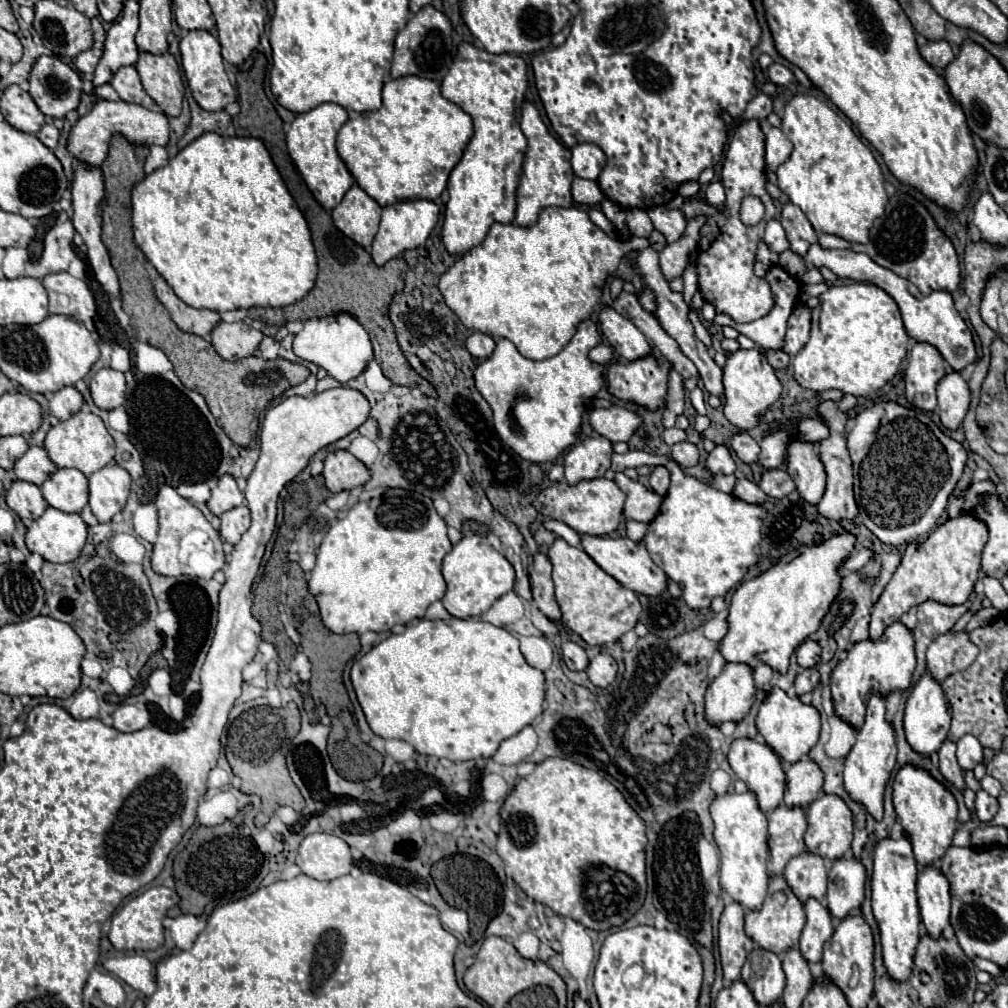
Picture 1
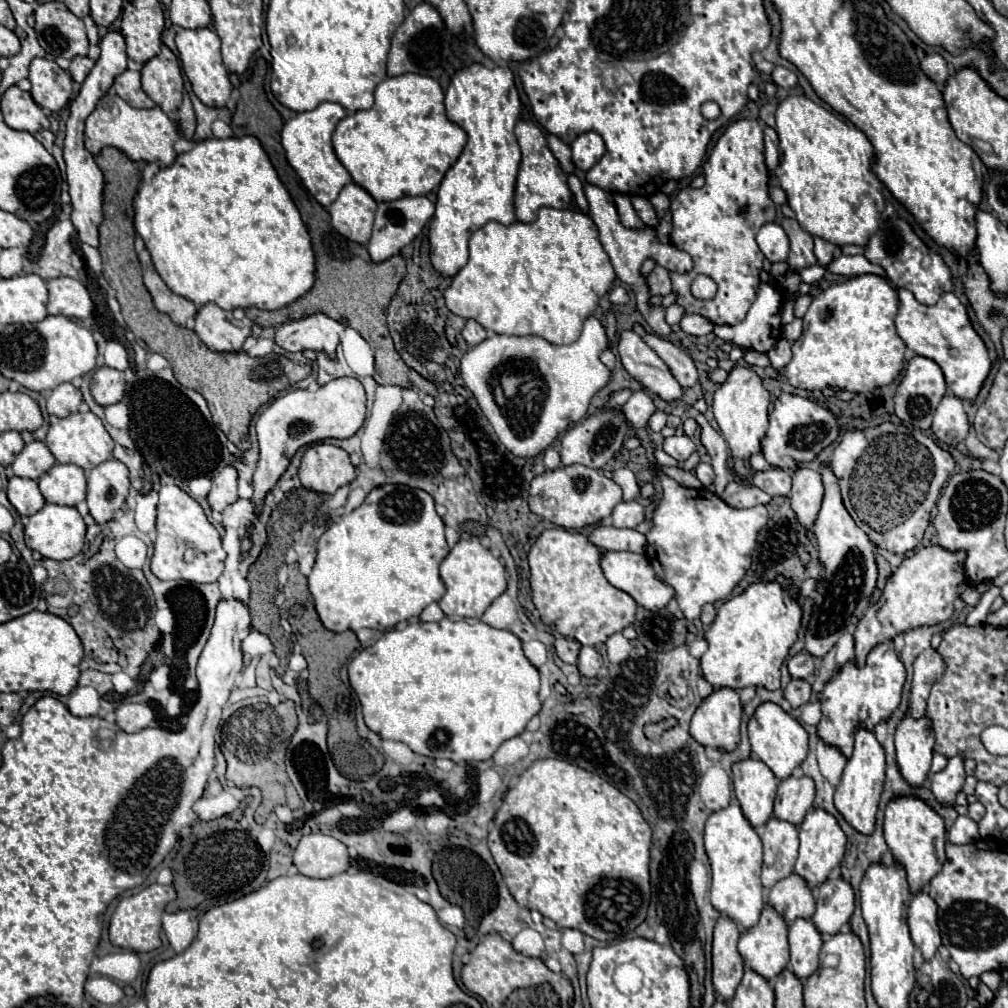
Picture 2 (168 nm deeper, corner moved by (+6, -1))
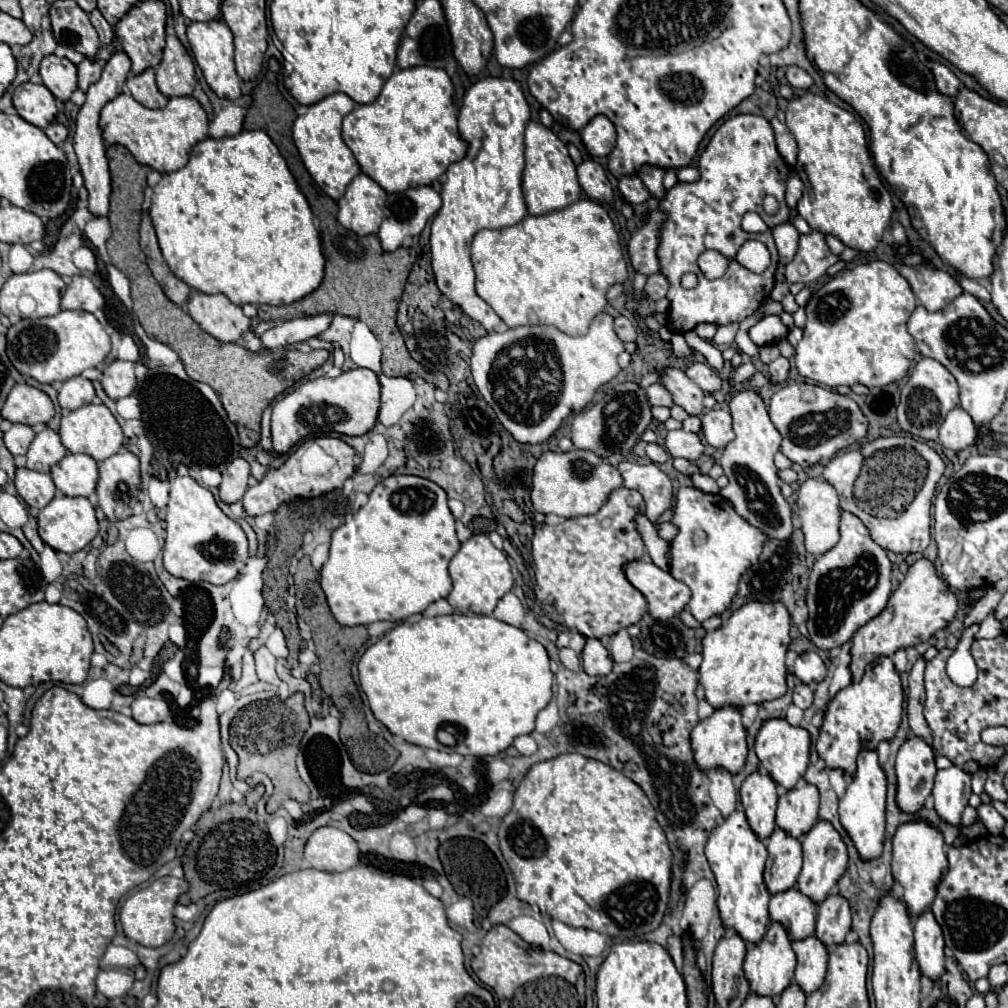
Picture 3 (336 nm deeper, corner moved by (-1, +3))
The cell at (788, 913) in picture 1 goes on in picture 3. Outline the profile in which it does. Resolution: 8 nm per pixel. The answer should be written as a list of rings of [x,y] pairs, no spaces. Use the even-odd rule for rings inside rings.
[[[770,922],[766,936],[758,944],[750,944],[744,960],[744,974],[746,980],[750,982],[750,990],[758,996],[770,996],[778,998],[786,986],[792,984],[794,980],[794,968],[796,968],[796,954],[792,952],[790,938],[786,930],[778,922]]]

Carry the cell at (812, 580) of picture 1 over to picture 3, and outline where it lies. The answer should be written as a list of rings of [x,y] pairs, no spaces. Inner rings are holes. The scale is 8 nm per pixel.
[[[750,602],[730,620],[702,640],[702,666],[698,670],[704,698],[712,708],[762,704],[786,694],[786,650],[790,644],[790,614],[782,602]]]

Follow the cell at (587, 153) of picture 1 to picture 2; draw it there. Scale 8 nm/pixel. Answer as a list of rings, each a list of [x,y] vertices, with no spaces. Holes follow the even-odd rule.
[[[587,132],[587,134],[581,134],[571,144],[571,150],[573,150],[573,164],[575,164],[575,168],[581,170],[581,172],[587,172],[605,154],[605,144],[603,144],[603,138],[599,134]]]

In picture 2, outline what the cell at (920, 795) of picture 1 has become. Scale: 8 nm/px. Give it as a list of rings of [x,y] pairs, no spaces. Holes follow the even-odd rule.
[[[897,796],[885,808],[885,842],[895,860],[903,864],[911,892],[919,892],[945,862],[945,820],[917,796]]]

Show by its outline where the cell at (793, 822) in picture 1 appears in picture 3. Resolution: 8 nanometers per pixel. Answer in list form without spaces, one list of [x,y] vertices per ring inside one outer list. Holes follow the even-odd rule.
[[[776,828],[768,840],[768,866],[764,882],[770,894],[780,894],[796,886],[796,878],[802,868],[802,846],[796,838],[790,838],[784,830]]]

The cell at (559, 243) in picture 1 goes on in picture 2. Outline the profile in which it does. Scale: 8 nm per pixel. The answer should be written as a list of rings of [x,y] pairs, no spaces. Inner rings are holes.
[[[541,208],[539,214],[537,214],[537,220],[531,222],[531,224],[513,222],[509,226],[503,226],[499,222],[487,222],[483,228],[479,228],[469,240],[469,262],[453,276],[451,286],[445,288],[445,292],[443,292],[443,298],[445,298],[445,306],[453,314],[457,314],[457,316],[461,316],[465,320],[475,320],[489,332],[507,334],[507,336],[539,336],[539,338],[543,338],[543,340],[547,340],[551,344],[571,344],[571,342],[575,342],[579,338],[585,318],[589,318],[593,314],[593,310],[597,308],[601,296],[607,294],[613,280],[615,280],[615,272],[613,272],[613,266],[611,266],[611,260],[609,260],[607,252],[603,250],[603,246],[599,242],[599,232],[597,232],[597,226],[593,224],[593,220],[587,214],[581,214],[581,212],[575,212],[575,210]]]

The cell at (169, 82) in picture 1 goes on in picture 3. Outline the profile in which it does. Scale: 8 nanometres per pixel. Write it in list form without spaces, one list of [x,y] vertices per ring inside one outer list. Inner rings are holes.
[[[166,36],[164,58],[156,68],[158,90],[168,96],[190,96],[196,86],[194,62],[176,36]]]

